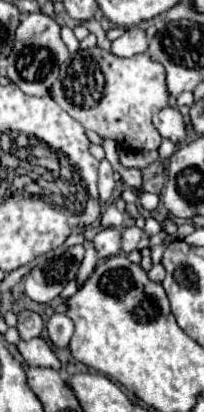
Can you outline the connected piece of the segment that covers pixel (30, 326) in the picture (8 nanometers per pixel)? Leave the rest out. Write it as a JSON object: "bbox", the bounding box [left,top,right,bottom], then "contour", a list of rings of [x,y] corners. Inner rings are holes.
{"bbox":[17,311,43,339],"contour":[[[21,311],[17,315],[17,331],[21,335],[21,339],[33,339],[39,337],[43,329],[43,321],[37,313],[33,311]]]}

